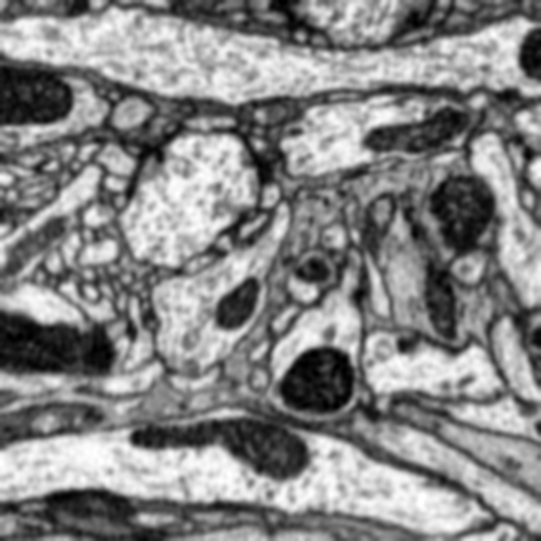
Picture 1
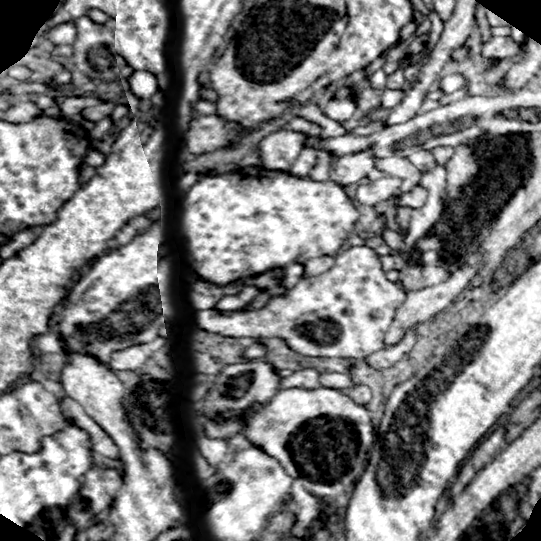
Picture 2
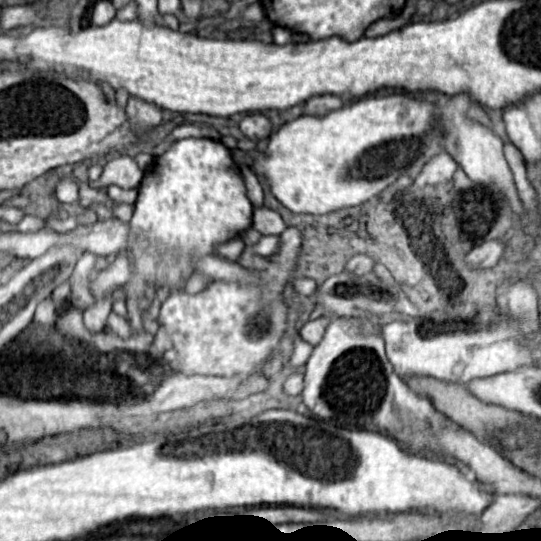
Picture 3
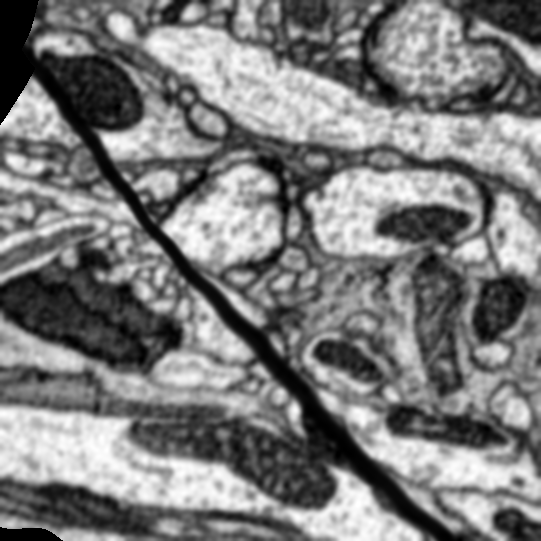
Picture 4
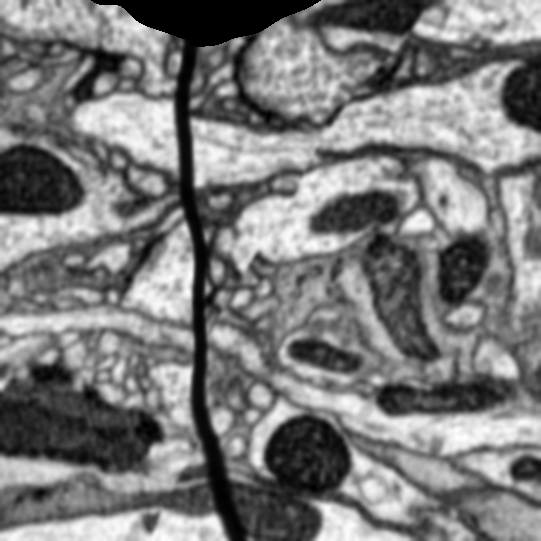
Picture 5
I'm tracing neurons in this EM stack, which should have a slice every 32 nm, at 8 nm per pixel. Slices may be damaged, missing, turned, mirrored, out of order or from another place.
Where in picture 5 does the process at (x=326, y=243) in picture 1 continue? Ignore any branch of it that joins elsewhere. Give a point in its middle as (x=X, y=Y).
(x=326, y=314)

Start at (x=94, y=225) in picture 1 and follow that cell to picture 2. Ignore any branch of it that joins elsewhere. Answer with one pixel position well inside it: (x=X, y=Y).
(x=345, y=171)

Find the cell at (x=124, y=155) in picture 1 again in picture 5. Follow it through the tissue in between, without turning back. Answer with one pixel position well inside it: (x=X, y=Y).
(x=116, y=258)

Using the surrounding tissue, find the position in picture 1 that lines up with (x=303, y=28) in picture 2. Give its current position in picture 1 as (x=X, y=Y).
(x=1, y=105)

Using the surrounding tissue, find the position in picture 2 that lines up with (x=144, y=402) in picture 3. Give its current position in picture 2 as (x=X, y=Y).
(x=448, y=283)

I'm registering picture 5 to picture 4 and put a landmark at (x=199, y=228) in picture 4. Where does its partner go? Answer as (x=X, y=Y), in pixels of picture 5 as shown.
(x=159, y=292)

